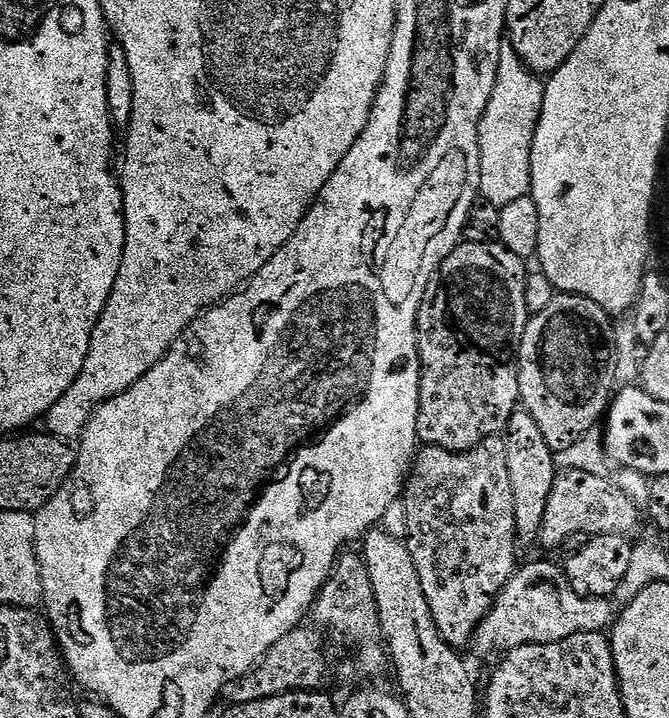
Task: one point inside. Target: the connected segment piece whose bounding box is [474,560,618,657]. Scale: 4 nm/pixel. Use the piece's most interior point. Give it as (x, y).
(539, 605)

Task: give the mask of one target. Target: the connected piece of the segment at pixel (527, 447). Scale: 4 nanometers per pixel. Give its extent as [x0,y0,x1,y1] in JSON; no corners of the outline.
[503,412,558,545]

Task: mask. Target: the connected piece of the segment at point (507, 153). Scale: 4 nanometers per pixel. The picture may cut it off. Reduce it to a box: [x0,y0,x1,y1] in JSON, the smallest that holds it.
[478,44,545,209]

